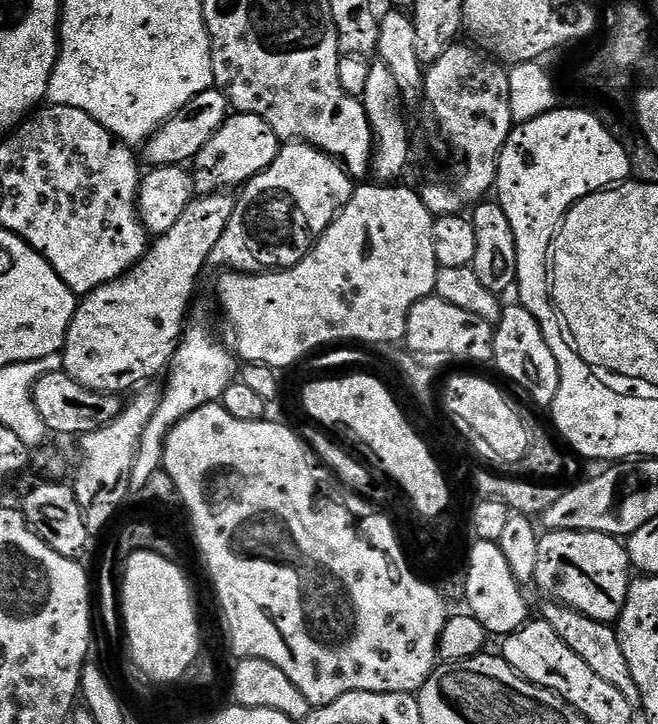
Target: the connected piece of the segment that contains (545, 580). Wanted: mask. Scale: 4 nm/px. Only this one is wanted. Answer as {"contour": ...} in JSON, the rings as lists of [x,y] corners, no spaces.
{"contour":[[[549,531],[541,535],[534,584],[549,600],[578,610],[592,620],[612,624],[619,621],[633,579],[634,568],[628,559],[628,549],[615,536],[597,532]]]}

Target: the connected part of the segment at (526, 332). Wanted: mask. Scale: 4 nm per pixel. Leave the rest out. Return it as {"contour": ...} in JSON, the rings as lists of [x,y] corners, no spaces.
{"contour":[[[519,302],[509,303],[500,320],[494,326],[494,350],[492,360],[496,368],[508,380],[513,380],[522,391],[544,410],[551,409],[554,398],[558,394],[558,362],[554,358],[554,350],[546,346],[546,338],[542,334],[542,326],[538,326],[538,318],[530,314]]]}

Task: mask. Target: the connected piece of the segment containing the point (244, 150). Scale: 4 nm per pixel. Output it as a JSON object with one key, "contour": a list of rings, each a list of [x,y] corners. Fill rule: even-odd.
{"contour":[[[229,115],[225,123],[202,147],[194,159],[196,191],[200,194],[236,190],[266,170],[280,153],[282,142],[261,116]]]}

